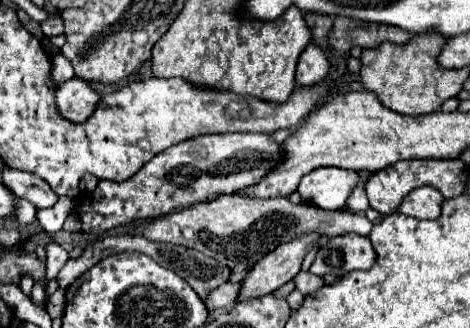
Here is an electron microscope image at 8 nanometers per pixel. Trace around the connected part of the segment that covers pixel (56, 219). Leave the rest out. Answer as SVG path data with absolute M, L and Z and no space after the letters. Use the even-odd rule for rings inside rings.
M59 198L59 202L53 208L39 210L37 216L45 230L61 230L69 210L71 210L71 198Z

